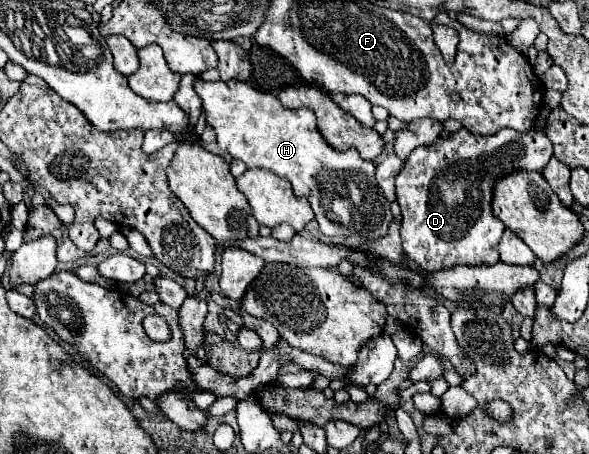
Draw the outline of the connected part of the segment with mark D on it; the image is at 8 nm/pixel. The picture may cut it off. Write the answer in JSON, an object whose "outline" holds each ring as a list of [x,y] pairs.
{"outline":[[[460,129],[450,137],[440,137],[434,145],[414,149],[396,177],[396,201],[402,209],[400,235],[406,257],[428,273],[456,265],[496,263],[498,241],[506,227],[492,213],[494,185],[500,177],[518,169],[542,173],[550,157],[552,145],[542,129],[530,129],[530,133],[500,129],[486,137]]]}

